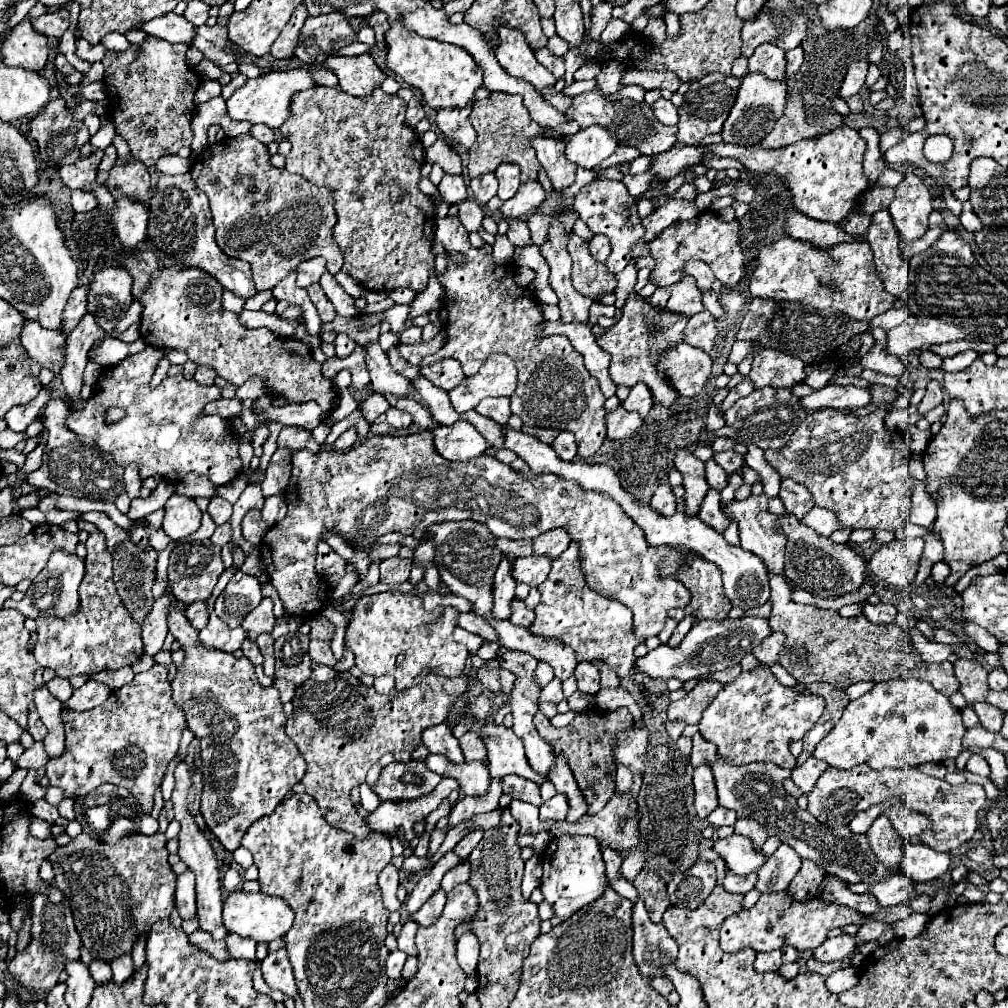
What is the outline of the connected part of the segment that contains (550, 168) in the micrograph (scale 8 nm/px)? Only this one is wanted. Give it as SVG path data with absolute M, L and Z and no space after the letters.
M534 137L532 147L536 149L538 161L546 169L556 193L564 191L568 185L572 185L576 175L576 165L566 159L564 143L560 139L550 137Z

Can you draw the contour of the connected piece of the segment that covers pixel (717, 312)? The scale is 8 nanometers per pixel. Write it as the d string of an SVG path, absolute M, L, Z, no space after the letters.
M709 290L702 294L702 301L704 308L710 311L715 318L718 319L723 315L723 309L718 301L717 295L713 290Z

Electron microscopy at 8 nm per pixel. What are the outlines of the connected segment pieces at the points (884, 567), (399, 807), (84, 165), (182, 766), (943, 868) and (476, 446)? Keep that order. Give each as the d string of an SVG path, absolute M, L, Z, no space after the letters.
M894 539L882 545L870 559L872 575L886 585L910 585L918 571L924 539Z
M442 779L442 783L430 795L414 799L412 803L380 803L372 813L364 817L364 821L376 833L390 833L402 827L406 839L410 841L416 835L412 825L418 819L424 819L430 811L434 811L440 801L450 795L452 789L458 789L456 779Z
M86 143L80 149L80 159L76 163L60 167L60 179L70 189L82 189L82 191L94 193L100 203L98 209L112 209L114 205L112 195L104 185L96 183L96 169L100 165L100 159L102 159L102 151Z
M182 761L176 767L176 787L172 791L172 803L174 803L174 813L176 813L176 821L180 823L180 833L178 833L178 855L180 859L188 865L190 871L196 873L196 899L198 899L198 921L200 921L200 929L208 931L212 935L212 939L220 941L228 935L226 927L222 925L222 891L220 891L220 871L218 871L218 863L216 863L216 855L212 851L210 841L206 839L206 835L198 829L194 817L188 813L188 801L186 801L186 793L192 785L192 777L188 773L188 765Z
M910 841L904 843L900 869L914 883L926 883L938 879L948 871L948 867L950 867L948 853L938 853L924 843L910 843Z
M468 421L438 425L430 431L434 435L436 451L448 461L468 461L480 457L486 451L486 439Z

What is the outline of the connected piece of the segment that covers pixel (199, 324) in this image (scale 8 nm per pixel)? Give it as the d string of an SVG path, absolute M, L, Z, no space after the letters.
M164 267L158 277L150 279L138 299L142 305L140 335L144 343L160 349L182 349L190 361L214 367L218 377L234 385L242 385L254 375L266 377L270 395L284 395L290 403L315 401L328 411L336 399L336 389L322 375L320 363L312 359L308 345L278 337L268 329L242 327L236 313L222 309L222 291L224 287L198 267Z

